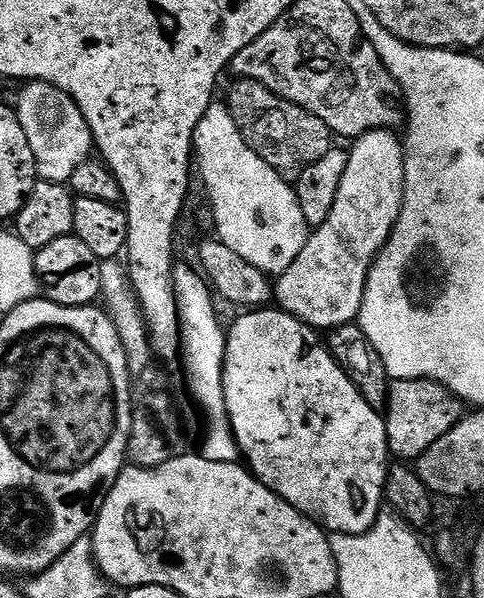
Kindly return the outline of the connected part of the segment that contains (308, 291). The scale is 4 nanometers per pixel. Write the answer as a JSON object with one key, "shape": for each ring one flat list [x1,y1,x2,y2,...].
{"shape":[[370,130,353,139,348,150,348,168,344,168,344,180,340,180,340,192,336,192,336,204,328,212,324,224,313,227,304,248,292,260,292,264,282,274,277,275,272,286,277,309,291,314,304,324,319,332,329,332,337,326,349,326,362,310,362,301,367,301,366,281,374,260,390,239,394,225,402,211,402,197,406,191,406,156,404,142,393,130]]}

